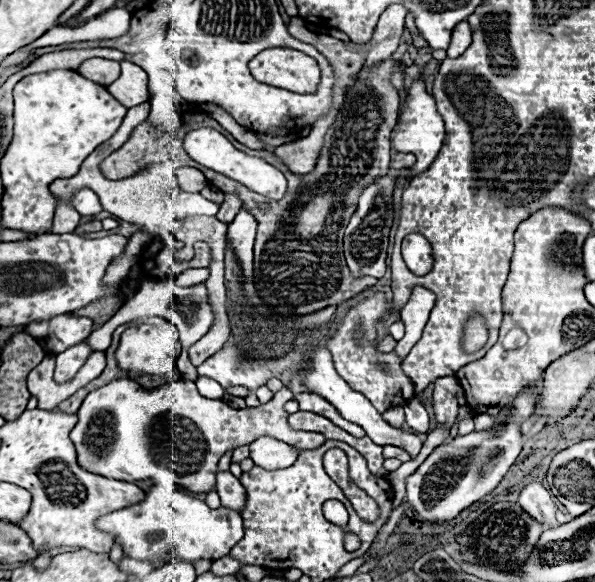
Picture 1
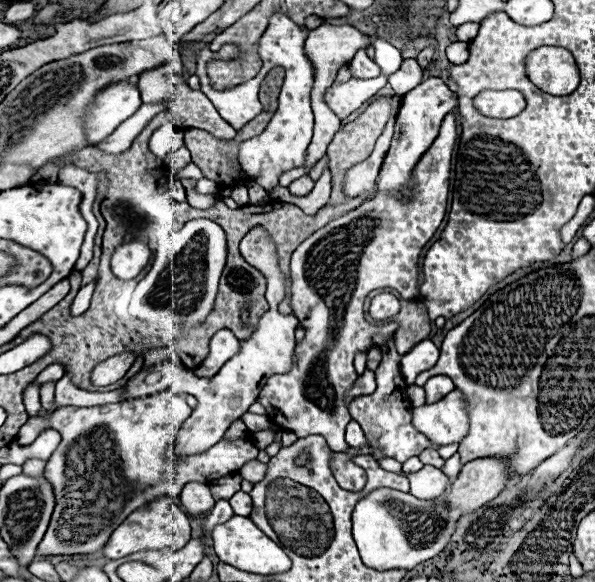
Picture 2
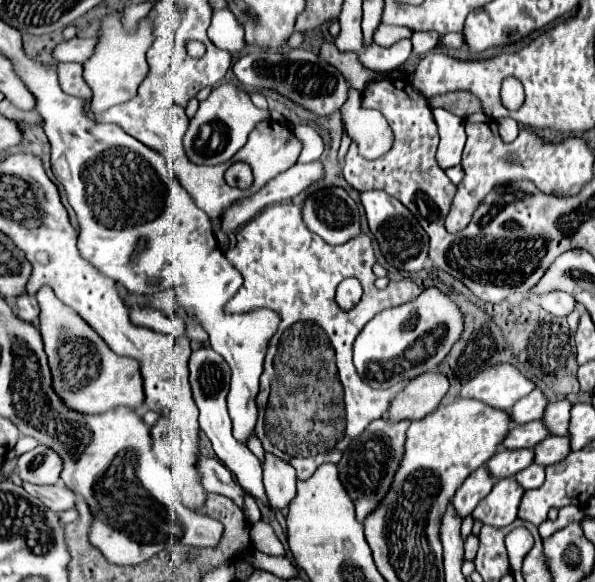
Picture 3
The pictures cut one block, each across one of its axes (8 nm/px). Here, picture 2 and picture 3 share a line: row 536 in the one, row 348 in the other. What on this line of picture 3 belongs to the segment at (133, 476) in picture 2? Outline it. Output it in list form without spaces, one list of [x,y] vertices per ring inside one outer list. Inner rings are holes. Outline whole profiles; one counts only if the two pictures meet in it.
[[[40,288],[36,292],[40,304],[40,334],[44,340],[44,352],[52,370],[52,388],[68,406],[78,414],[102,414],[116,406],[128,406],[132,410],[144,404],[144,388],[140,380],[140,368],[134,360],[116,356],[76,312],[62,304],[52,288]]]

